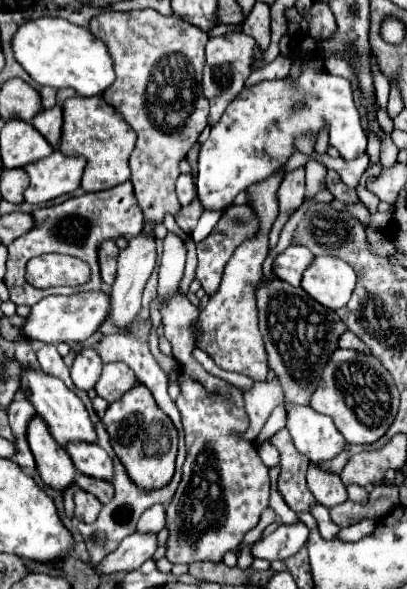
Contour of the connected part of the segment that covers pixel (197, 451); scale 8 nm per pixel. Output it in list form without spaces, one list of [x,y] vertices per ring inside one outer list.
[[[168,233],[158,267],[158,295],[172,295],[160,313],[164,335],[172,343],[172,355],[182,367],[176,381],[180,387],[176,407],[182,415],[188,449],[182,481],[166,509],[166,527],[170,529],[166,557],[172,563],[194,563],[204,559],[220,561],[226,551],[236,549],[242,537],[258,525],[260,513],[268,507],[270,499],[268,467],[258,457],[256,445],[242,437],[242,433],[248,429],[244,393],[228,381],[206,373],[192,355],[192,351],[198,347],[198,333],[194,329],[198,309],[186,297],[176,295],[184,273],[184,263],[186,247],[182,239]]]

